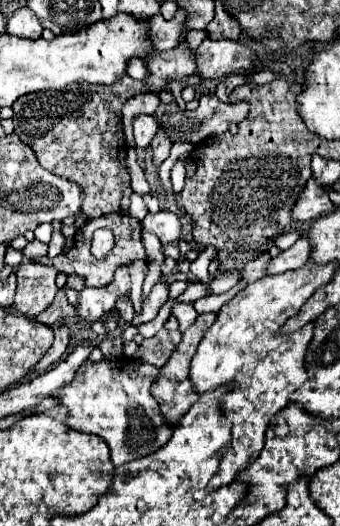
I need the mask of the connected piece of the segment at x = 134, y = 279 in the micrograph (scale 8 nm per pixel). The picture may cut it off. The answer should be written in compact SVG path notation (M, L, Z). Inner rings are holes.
M136 260L128 266L128 271L131 278L131 290L129 297L132 301L135 312L140 310L141 297L142 297L142 286L145 277L148 273L148 265L145 260Z

